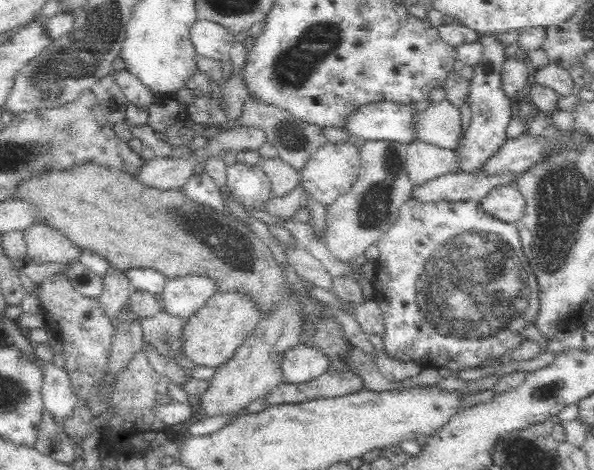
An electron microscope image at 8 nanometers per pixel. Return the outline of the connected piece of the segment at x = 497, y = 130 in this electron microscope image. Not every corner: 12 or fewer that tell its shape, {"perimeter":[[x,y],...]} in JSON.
{"perimeter":[[481,32],[469,125],[454,173],[485,169],[507,143],[516,99],[503,86],[501,33]]}

